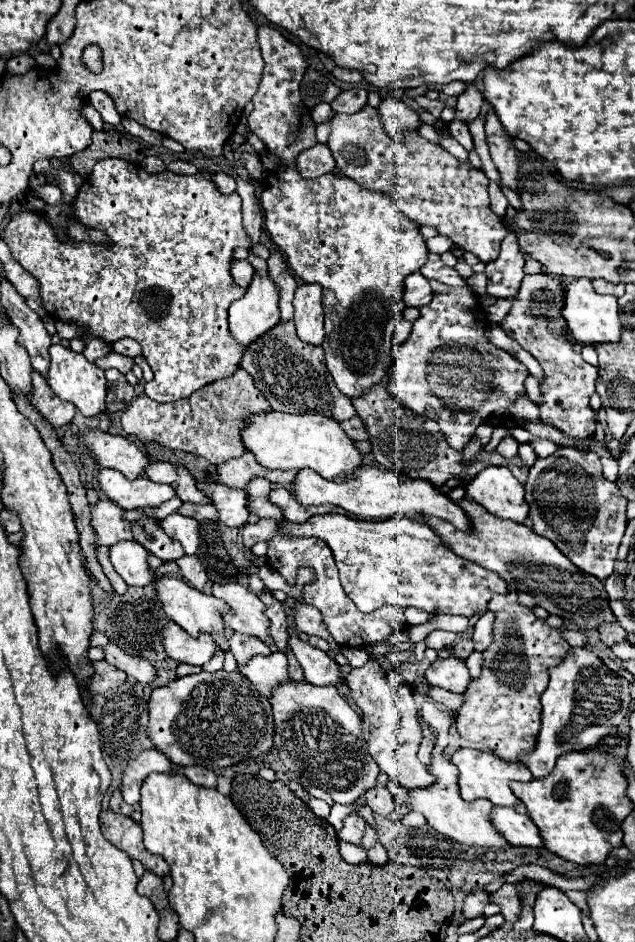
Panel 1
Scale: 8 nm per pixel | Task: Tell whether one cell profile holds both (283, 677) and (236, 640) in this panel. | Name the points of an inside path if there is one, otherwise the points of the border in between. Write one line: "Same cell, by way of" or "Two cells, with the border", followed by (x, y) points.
Two cells, with the border (239, 666), (243, 666), (243, 664), (246, 664), (247, 660), (251, 659), (251, 656), (268, 656), (270, 655), (270, 653), (273, 653), (273, 649)

